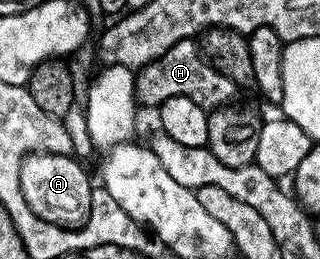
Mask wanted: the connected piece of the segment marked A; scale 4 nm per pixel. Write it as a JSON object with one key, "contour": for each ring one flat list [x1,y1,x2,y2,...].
{"contour":[[30,155,25,158,21,165,21,189,34,214,42,218,43,221,52,222,56,226,65,228,81,227,88,219,90,205,92,204,92,193,94,184,88,180,88,175,84,172,84,167,78,160,69,155]]}

